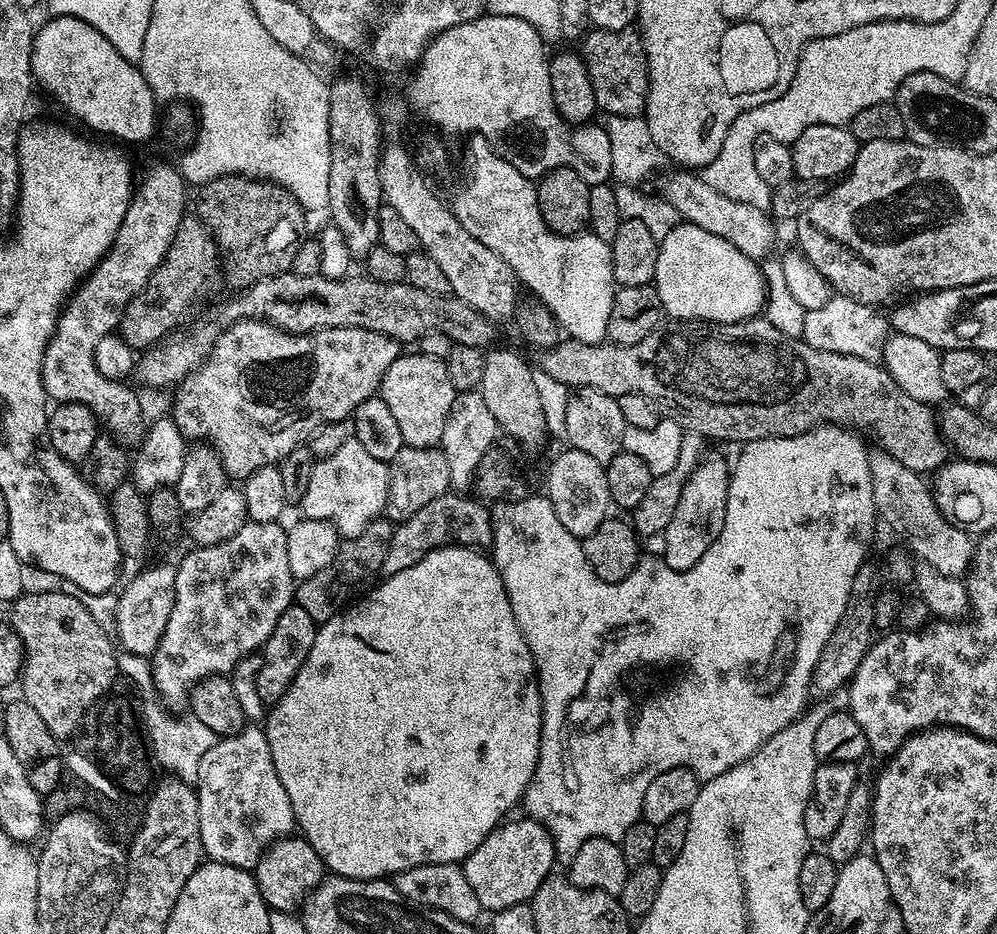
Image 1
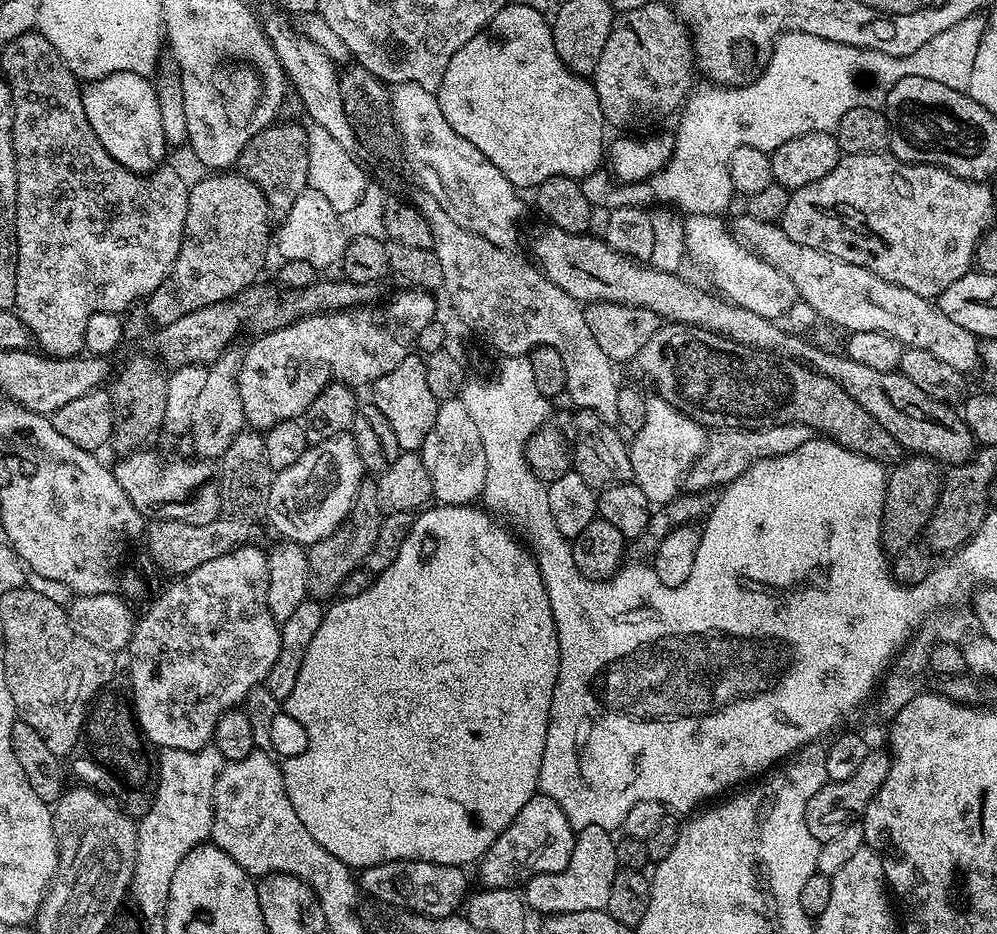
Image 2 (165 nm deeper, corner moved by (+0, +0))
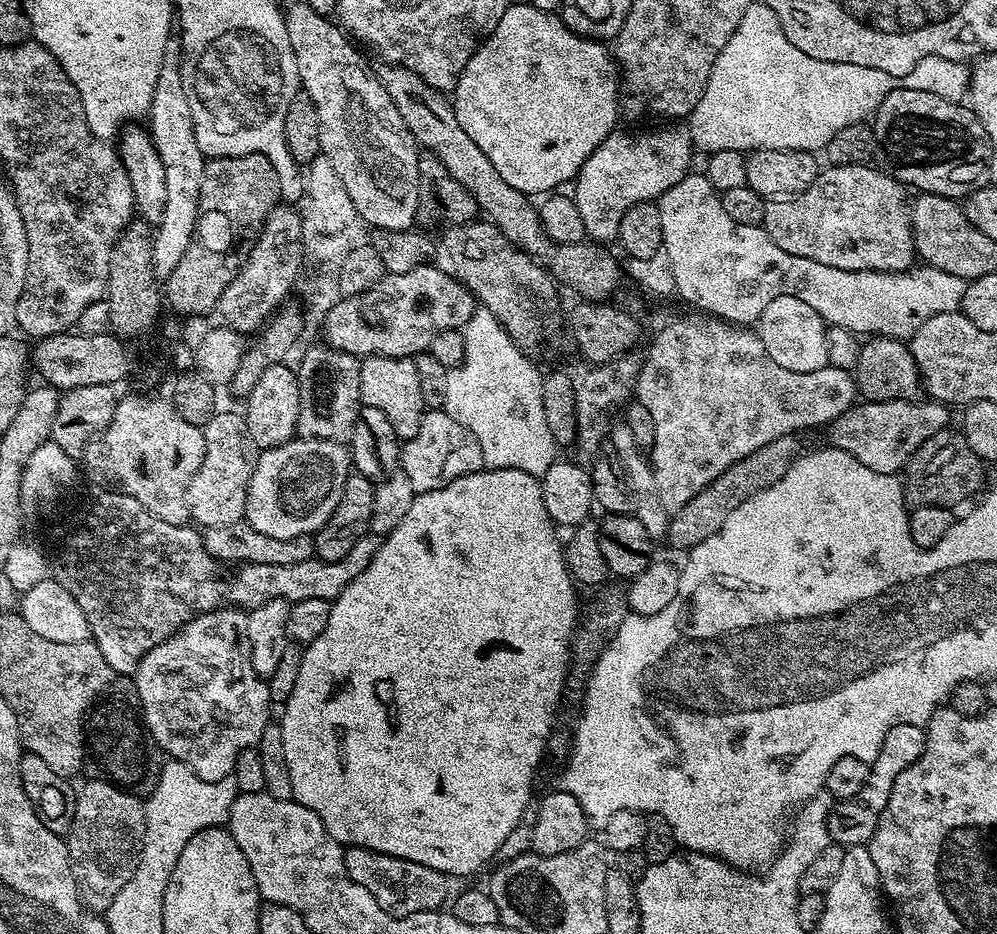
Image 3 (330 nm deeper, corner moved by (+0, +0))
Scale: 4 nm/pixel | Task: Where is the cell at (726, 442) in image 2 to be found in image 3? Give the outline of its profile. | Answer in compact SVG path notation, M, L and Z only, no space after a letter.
M931 398L857 402L832 421L830 444L838 450L846 450L846 454L858 458L862 466L870 466L870 470L878 470L882 474L900 474L926 438L934 438L934 434L949 427L948 412L949 405Z

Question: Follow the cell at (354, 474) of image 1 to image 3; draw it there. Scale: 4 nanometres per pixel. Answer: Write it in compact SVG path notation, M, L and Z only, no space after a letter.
M297 438L277 448L263 449L250 478L244 520L266 538L315 534L334 514L349 475L349 449L335 440Z

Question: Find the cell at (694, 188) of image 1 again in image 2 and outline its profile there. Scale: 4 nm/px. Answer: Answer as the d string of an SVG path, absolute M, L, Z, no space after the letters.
M741 214L736 220L734 232L748 251L770 262L774 270L782 270L782 274L794 282L797 297L808 303L821 321L829 320L845 328L848 334L862 330L885 332L901 346L926 350L934 354L934 358L942 358L942 362L965 374L970 374L981 363L978 338L970 334L970 330L962 330L962 326L950 322L950 318L946 318L946 314L942 314L942 310L929 297L919 296L914 294L914 290L886 282L878 278L878 274L834 258L822 250L790 242L779 223L759 221L758 218Z

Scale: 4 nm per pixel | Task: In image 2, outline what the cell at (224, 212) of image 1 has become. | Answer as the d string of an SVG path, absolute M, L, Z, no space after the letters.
M277 122L268 128L263 128L242 150L236 159L235 171L245 176L250 182L262 190L268 203L268 210L273 221L279 222L290 214L290 206L298 202L298 194L309 187L308 183L308 146L303 131L291 128L288 124Z

